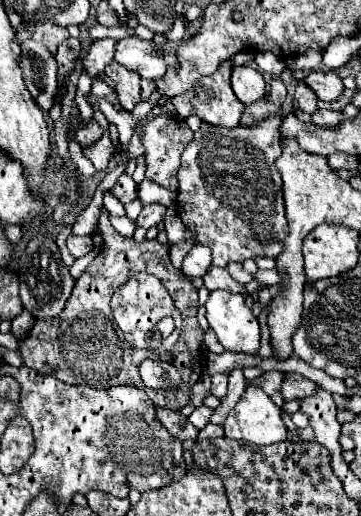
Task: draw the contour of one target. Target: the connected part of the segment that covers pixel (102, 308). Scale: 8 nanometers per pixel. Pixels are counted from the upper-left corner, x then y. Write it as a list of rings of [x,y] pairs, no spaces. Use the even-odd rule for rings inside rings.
[[[103,208],[100,214],[100,228],[112,228],[112,232],[104,232],[104,250],[88,264],[84,274],[76,280],[74,290],[58,318],[50,320],[36,320],[32,326],[30,334],[18,342],[18,354],[24,360],[24,366],[38,370],[40,374],[48,374],[58,378],[64,384],[72,386],[92,386],[98,390],[112,388],[116,384],[132,384],[142,388],[150,400],[156,406],[170,408],[170,410],[182,410],[186,404],[190,404],[190,390],[192,384],[198,382],[202,376],[202,366],[200,366],[200,344],[204,338],[204,330],[200,328],[196,320],[196,310],[198,310],[198,290],[182,276],[180,270],[176,270],[170,262],[168,248],[158,244],[156,240],[144,240],[136,244],[132,238],[122,238],[114,226],[110,224],[110,214]],[[138,272],[152,274],[162,280],[162,284],[168,288],[170,296],[174,298],[176,308],[180,310],[184,322],[180,337],[182,338],[182,390],[178,394],[174,392],[156,392],[144,386],[140,378],[140,364],[146,360],[146,350],[134,348],[132,344],[122,338],[122,332],[118,330],[118,324],[114,322],[112,310],[110,310],[110,300],[112,294],[126,284],[126,280]],[[186,342],[198,342],[198,350],[194,346],[188,346]]]

